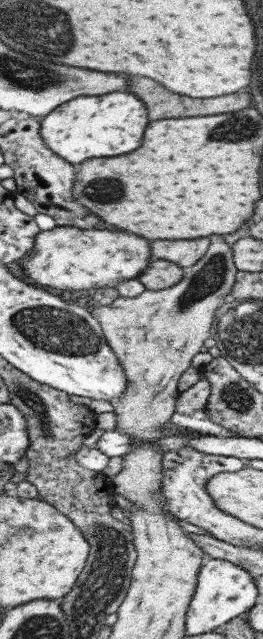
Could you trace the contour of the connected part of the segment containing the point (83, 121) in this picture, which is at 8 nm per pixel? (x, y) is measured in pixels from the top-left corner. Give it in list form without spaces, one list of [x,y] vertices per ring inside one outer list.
[[[105,93],[101,97],[75,97],[67,105],[58,105],[43,116],[41,136],[53,153],[76,165],[91,157],[113,157],[137,149],[145,125],[147,111],[137,97]]]

